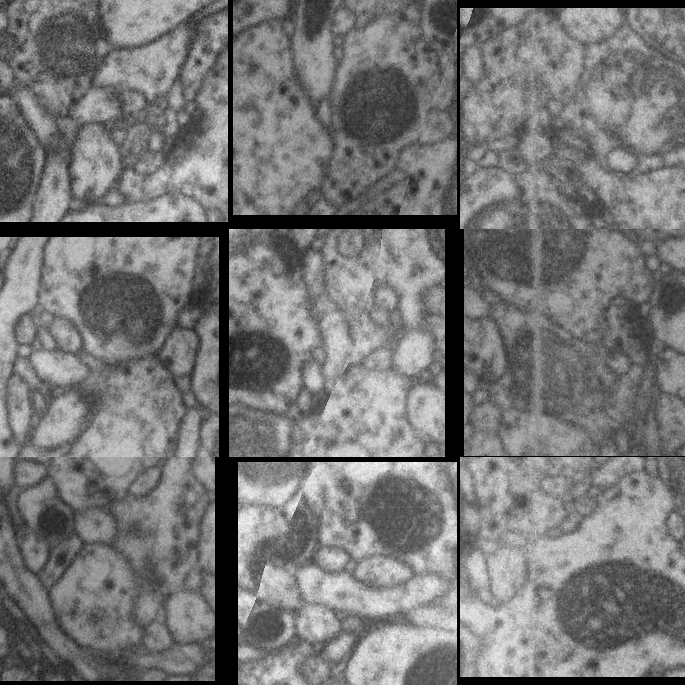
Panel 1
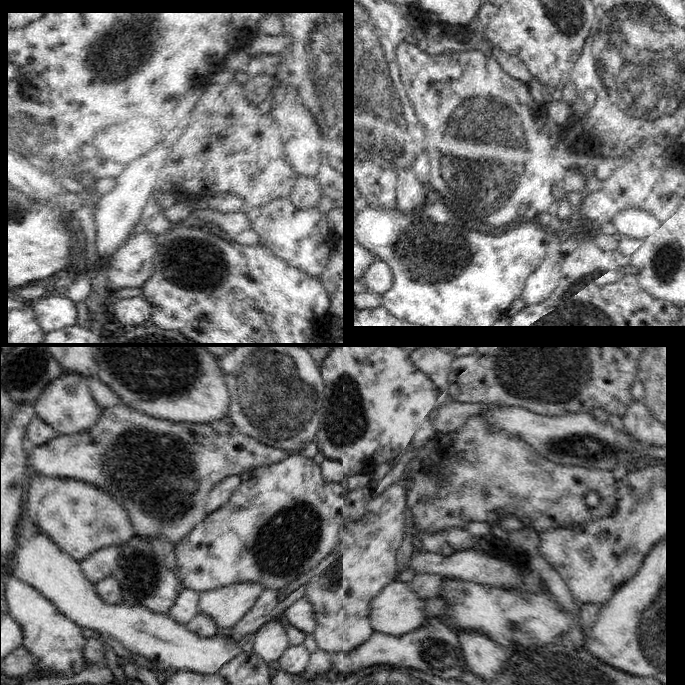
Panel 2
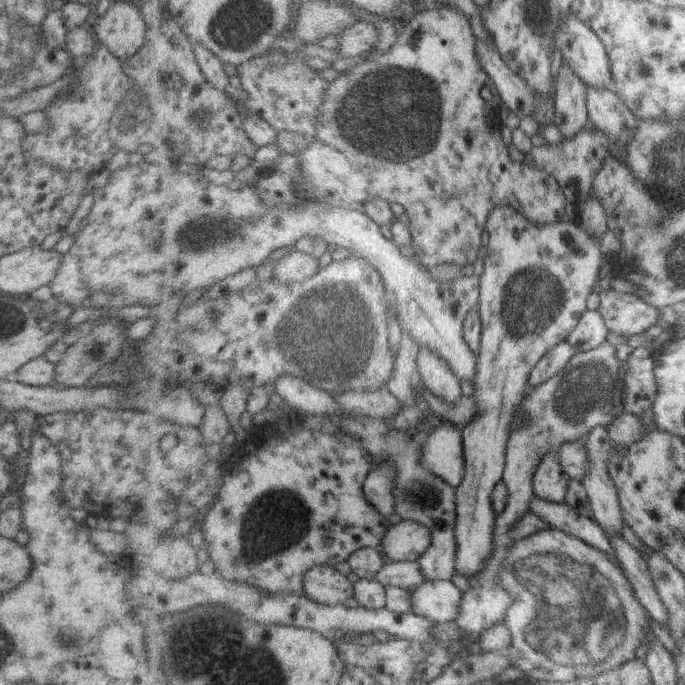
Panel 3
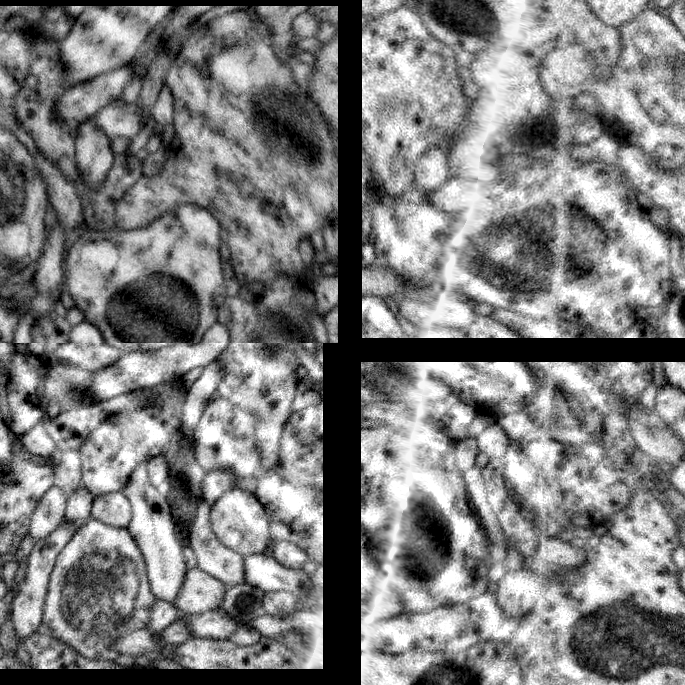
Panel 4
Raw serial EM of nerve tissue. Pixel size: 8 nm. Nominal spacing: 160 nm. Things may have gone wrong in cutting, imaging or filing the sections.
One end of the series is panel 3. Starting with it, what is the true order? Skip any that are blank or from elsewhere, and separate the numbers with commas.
3, 4, 1, 2

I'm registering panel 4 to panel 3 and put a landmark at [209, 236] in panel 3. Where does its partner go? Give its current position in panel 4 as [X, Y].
[516, 258]

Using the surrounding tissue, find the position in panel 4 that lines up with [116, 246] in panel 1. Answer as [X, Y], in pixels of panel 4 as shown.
[140, 250]

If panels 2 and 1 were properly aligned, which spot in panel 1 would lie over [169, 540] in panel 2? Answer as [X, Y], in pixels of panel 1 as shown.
[90, 508]

